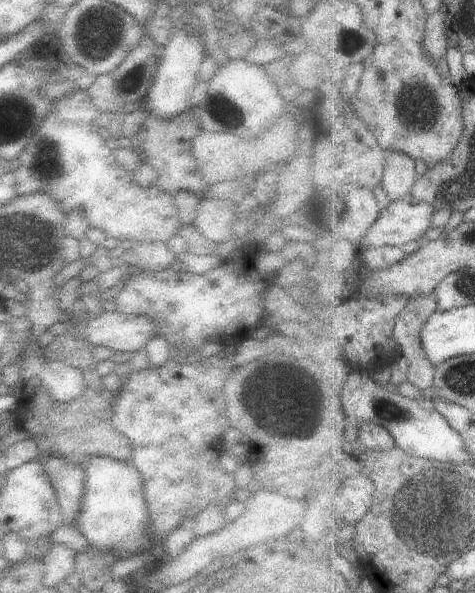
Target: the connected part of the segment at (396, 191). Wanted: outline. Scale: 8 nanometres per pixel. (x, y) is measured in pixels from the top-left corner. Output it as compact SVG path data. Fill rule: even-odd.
M387 151L387 171L383 185L395 201L409 197L418 178L417 159L401 151Z

